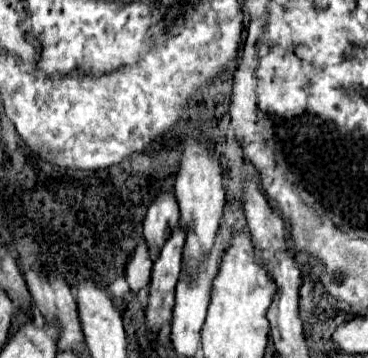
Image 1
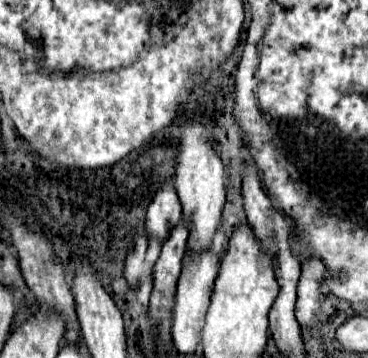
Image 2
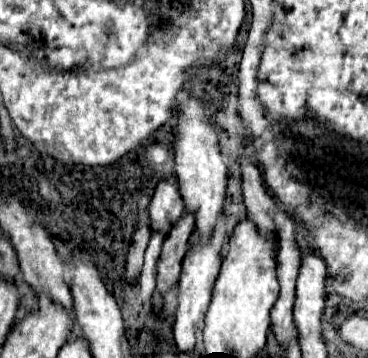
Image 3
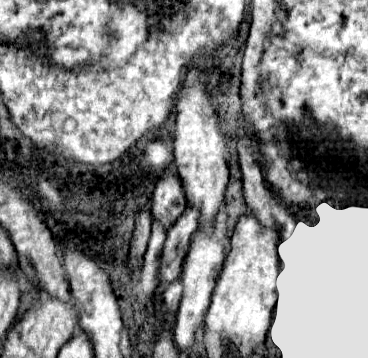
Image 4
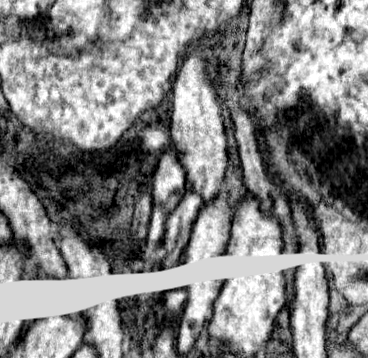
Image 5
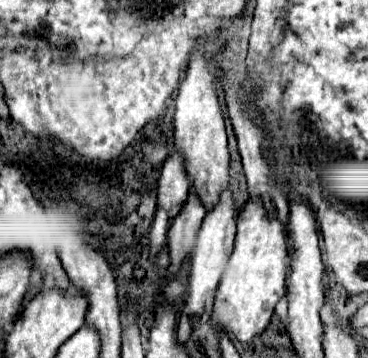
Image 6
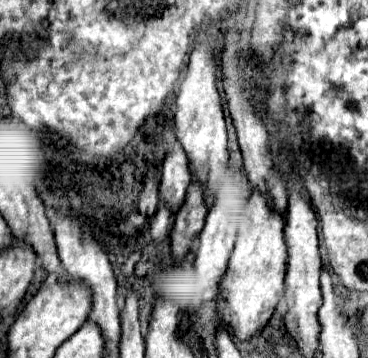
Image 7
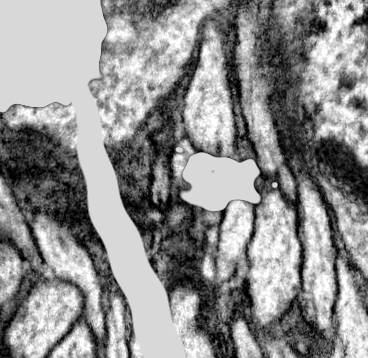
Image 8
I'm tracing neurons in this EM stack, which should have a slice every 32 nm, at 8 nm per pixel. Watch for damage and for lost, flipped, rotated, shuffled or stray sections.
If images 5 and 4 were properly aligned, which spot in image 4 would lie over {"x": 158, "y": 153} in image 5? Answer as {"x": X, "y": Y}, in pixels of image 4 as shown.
{"x": 160, "y": 167}

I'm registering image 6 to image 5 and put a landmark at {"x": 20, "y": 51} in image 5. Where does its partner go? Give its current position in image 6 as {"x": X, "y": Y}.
{"x": 22, "y": 62}

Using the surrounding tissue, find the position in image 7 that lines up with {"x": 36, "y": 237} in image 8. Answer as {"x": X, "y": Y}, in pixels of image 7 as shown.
{"x": 55, "y": 230}

